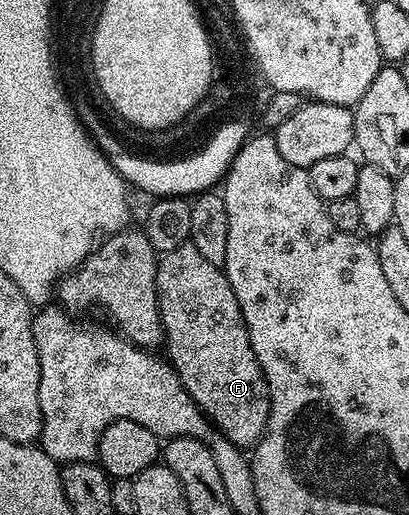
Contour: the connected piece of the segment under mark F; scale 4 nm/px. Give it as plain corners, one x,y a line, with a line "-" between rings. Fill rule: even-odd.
188,240
184,246
173,248
159,258
157,304
168,354
166,357
191,399
203,409
215,429
233,445
254,447
267,427
271,397
261,364
257,364
257,356
253,356
253,344
249,344
241,304
237,304
237,296
233,296
226,273
220,267
209,264
209,260
205,260
205,256
201,256
201,252
197,252
197,248
193,248

